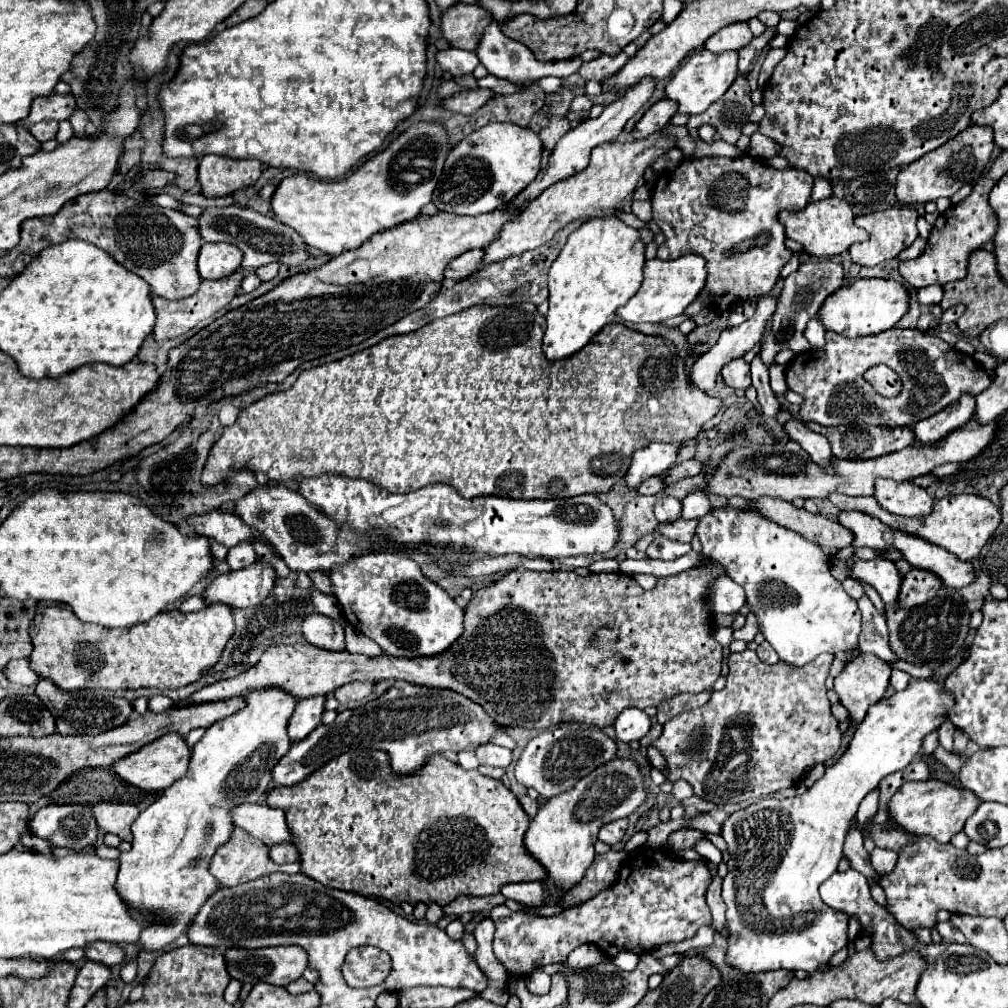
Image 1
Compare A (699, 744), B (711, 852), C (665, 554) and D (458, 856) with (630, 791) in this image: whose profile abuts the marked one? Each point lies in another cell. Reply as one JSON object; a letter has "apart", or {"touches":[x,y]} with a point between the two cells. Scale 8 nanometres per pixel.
{"A":"apart","B":"apart","C":"apart","D":{"touches":[531,855]}}

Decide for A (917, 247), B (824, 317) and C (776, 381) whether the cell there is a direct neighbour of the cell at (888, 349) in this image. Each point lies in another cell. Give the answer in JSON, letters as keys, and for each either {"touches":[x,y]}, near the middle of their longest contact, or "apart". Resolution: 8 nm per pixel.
{"A":"apart","B":{"touches":[860,336]},"C":{"touches":[785,379]}}

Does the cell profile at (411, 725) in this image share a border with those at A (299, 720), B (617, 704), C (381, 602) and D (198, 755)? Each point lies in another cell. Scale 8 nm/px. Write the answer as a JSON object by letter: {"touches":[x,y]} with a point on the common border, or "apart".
{"A":{"touches":[307,735]},"B":{"touches":[455,692]},"C":"apart","D":{"touches":[278,762]}}

